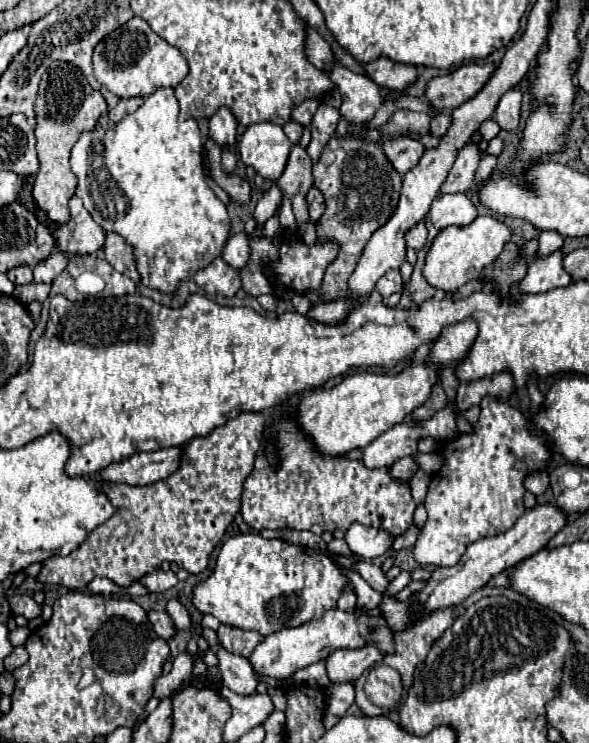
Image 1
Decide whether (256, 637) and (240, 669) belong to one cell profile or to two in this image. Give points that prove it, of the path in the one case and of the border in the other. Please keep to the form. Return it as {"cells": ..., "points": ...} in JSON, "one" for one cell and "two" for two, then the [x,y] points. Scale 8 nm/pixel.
{"cells":"two","points":[[217,631],[219,643],[222,644],[223,647],[226,647],[227,651],[230,651],[235,655],[243,656],[244,658],[248,658]]}

